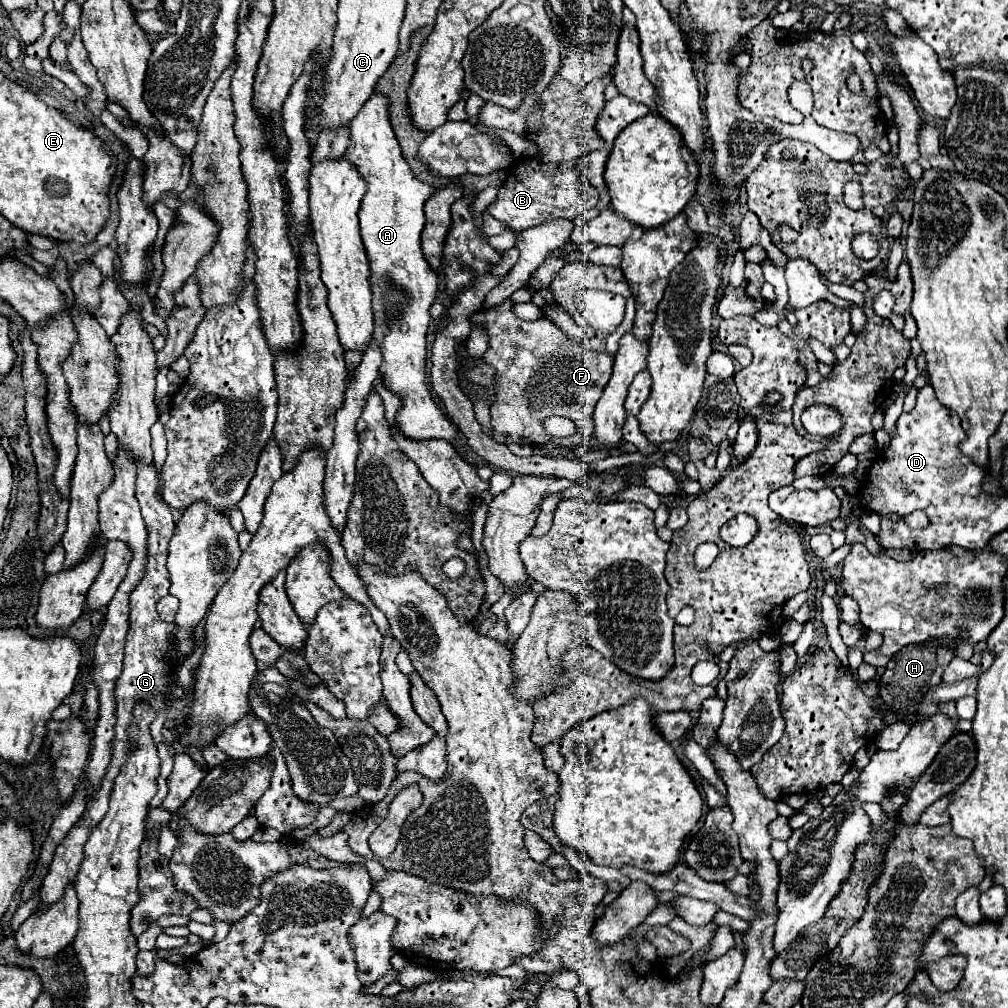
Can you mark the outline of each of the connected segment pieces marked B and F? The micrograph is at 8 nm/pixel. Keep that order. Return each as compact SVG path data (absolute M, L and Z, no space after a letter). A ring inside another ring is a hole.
M613 75L597 77L585 87L575 87L563 77L555 77L551 85L537 97L525 99L519 109L503 109L493 101L485 101L479 111L479 123L487 129L505 129L519 137L525 137L537 145L537 155L531 159L515 159L505 183L499 189L497 199L487 207L489 215L505 221L509 229L519 231L541 225L555 217L573 219L579 213L593 209L599 201L599 191L591 187L579 173L577 161L581 155L593 149L611 149L611 143L595 135L595 117L599 117L605 105L605 87L613 81ZM535 99L543 103L543 109L535 109Z
M503 301L497 307L481 309L471 315L471 325L477 325L487 331L489 347L483 355L483 361L495 369L495 403L491 405L491 431L487 435L499 443L519 443L519 445L545 445L551 443L551 437L543 431L543 421L551 415L569 417L577 425L577 433L567 439L557 439L559 447L575 447L583 445L593 437L593 411L607 385L613 369L613 359L607 353L593 353L583 347L583 343L575 343L565 333L555 327L549 319L541 317L537 321L523 321L511 313L511 301Z

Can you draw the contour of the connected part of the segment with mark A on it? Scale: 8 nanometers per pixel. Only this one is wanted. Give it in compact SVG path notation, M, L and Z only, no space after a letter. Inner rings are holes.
M373 93L369 97L369 101L363 105L361 113L353 119L351 125L351 141L347 147L347 159L351 163L355 163L359 167L359 173L363 175L363 179L367 181L367 193L361 201L361 209L359 209L359 221L361 221L361 237L371 261L371 283L373 283L373 313L375 313L375 331L373 337L381 341L381 353L383 353L383 365L379 367L379 373L385 381L385 385L397 393L403 401L405 407L399 409L395 423L401 429L401 433L405 437L413 437L413 439L455 439L459 433L459 427L447 419L443 415L443 411L439 409L439 405L433 399L431 387L427 385L427 375L425 375L425 353L427 353L427 345L425 345L425 337L427 337L427 329L431 323L431 315L429 315L429 307L435 301L435 293L437 293L437 275L435 271L429 267L427 259L423 257L421 251L421 231L425 225L425 215L423 215L423 205L425 201L433 195L435 189L431 189L431 185L423 185L419 181L419 177L415 179L415 173L411 173L411 167L407 165L405 157L401 155L401 147L395 139L395 133L391 129L389 123L389 115L387 115L387 97L383 97L381 93ZM383 277L387 277L393 285L399 285L401 289L407 289L411 293L411 305L403 311L401 319L391 323L391 325L383 325L383 305L381 305L381 293L383 293Z

